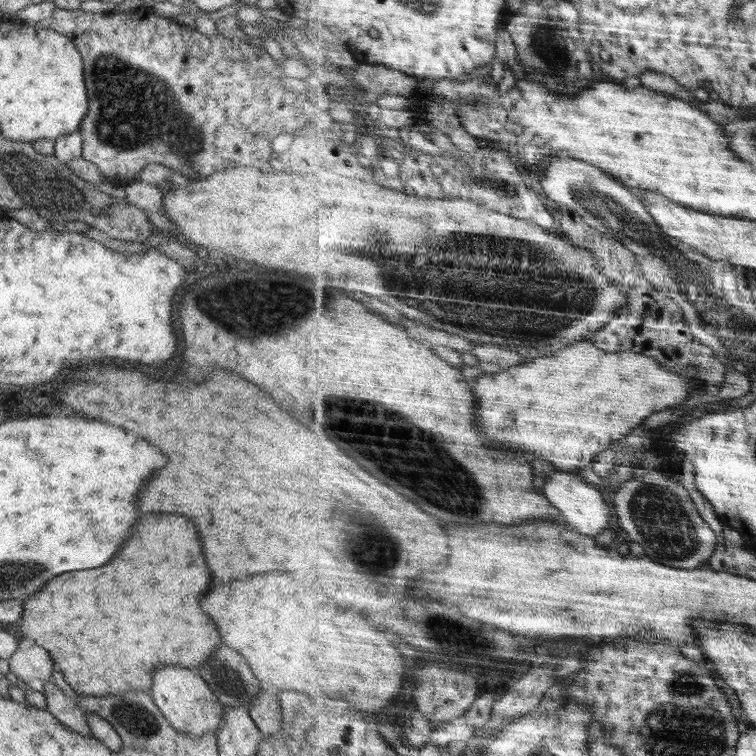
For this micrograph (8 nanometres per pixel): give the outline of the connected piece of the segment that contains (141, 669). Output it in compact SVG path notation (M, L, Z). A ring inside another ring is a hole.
M142 514L128 540L108 564L94 570L60 574L36 594L30 594L23 602L20 632L48 650L52 662L76 693L100 696L126 691L150 692L152 672L156 668L180 664L194 670L222 644L214 622L198 606L200 596L210 588L208 584L210 570L206 568L194 522L178 514Z

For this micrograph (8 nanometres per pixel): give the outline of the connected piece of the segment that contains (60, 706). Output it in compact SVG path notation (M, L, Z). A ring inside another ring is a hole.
M51 680L45 682L42 693L46 699L47 711L51 712L62 725L83 736L92 737L85 715L74 698L64 695Z

